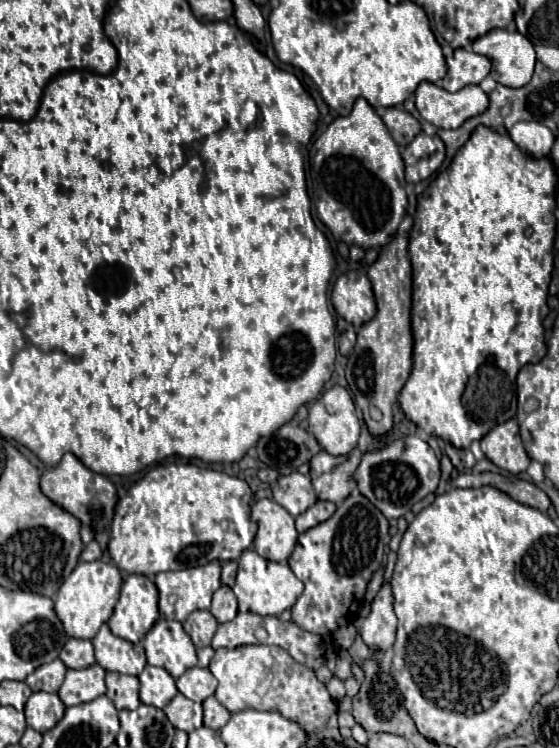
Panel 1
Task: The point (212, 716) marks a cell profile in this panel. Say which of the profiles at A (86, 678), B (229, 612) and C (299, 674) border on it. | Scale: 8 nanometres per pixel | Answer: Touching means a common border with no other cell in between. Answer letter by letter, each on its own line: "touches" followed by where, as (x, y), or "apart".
A: apart
B: apart
C: touches (222, 704)

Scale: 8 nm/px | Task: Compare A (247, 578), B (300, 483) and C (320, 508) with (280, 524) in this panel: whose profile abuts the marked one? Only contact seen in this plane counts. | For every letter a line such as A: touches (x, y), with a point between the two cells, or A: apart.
A: touches (267, 559)
B: touches (282, 507)
C: touches (295, 525)

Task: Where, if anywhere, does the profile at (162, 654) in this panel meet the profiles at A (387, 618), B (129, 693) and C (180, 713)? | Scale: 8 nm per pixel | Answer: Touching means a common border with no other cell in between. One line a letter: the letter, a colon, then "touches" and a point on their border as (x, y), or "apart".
A: apart
B: apart
C: apart

